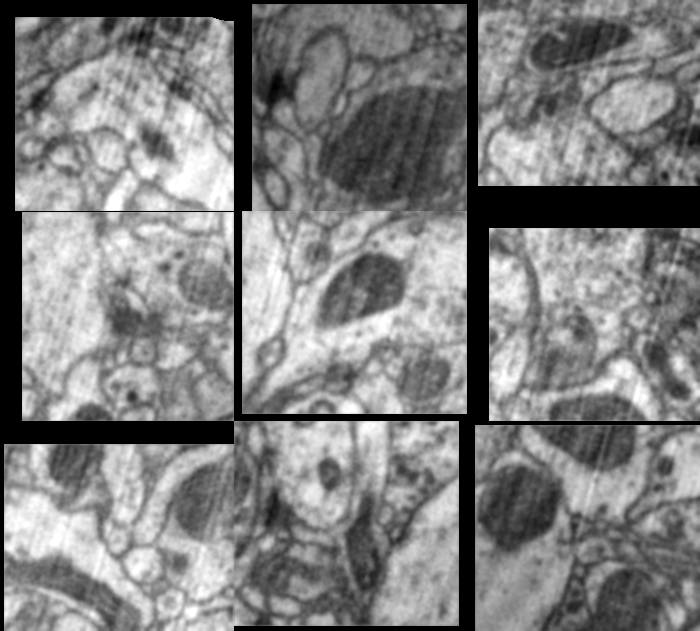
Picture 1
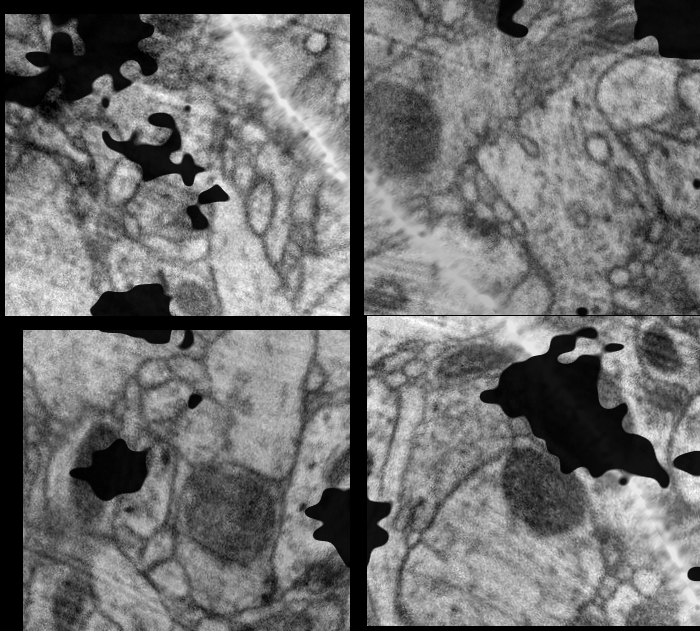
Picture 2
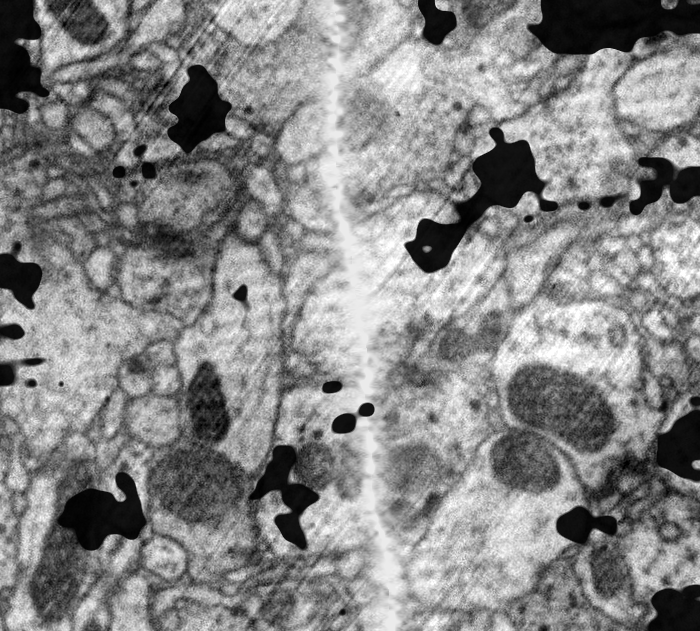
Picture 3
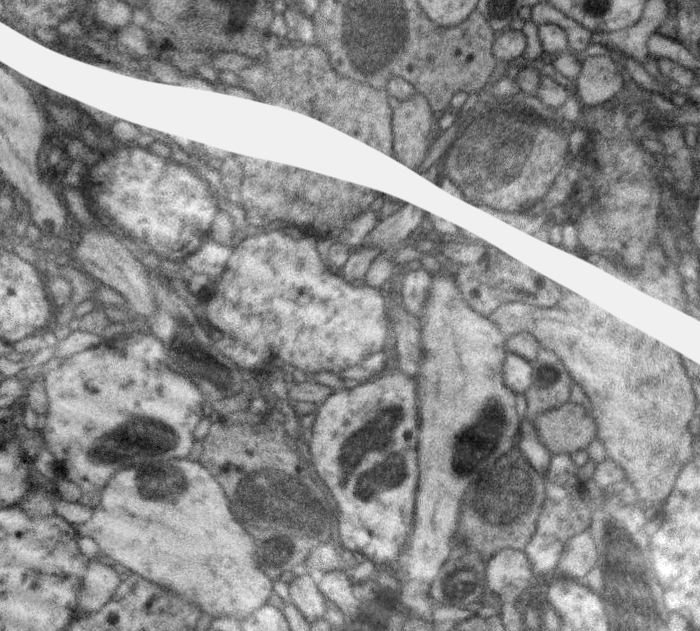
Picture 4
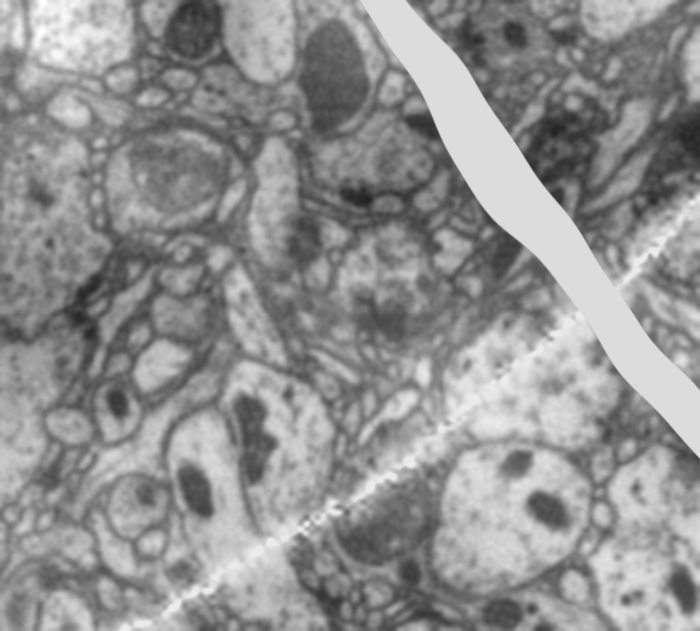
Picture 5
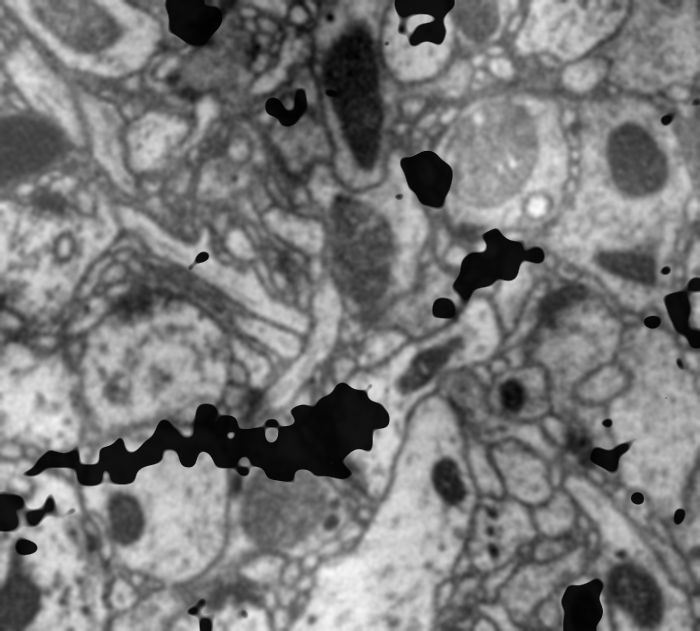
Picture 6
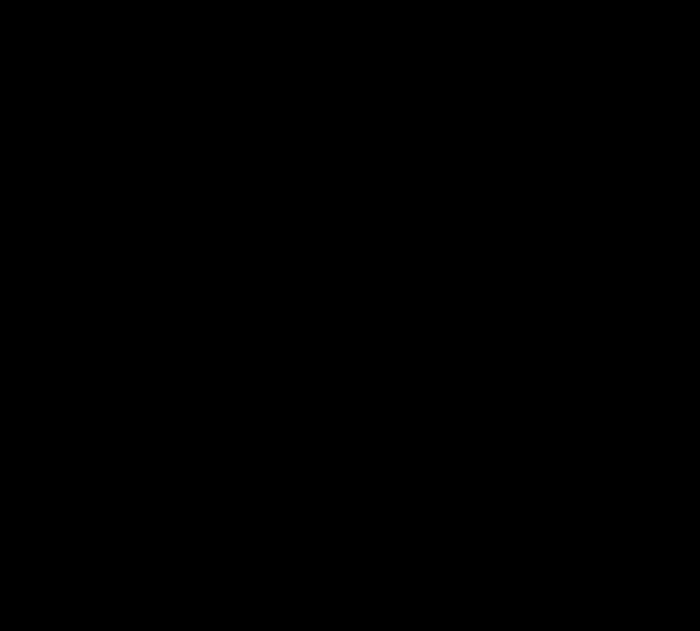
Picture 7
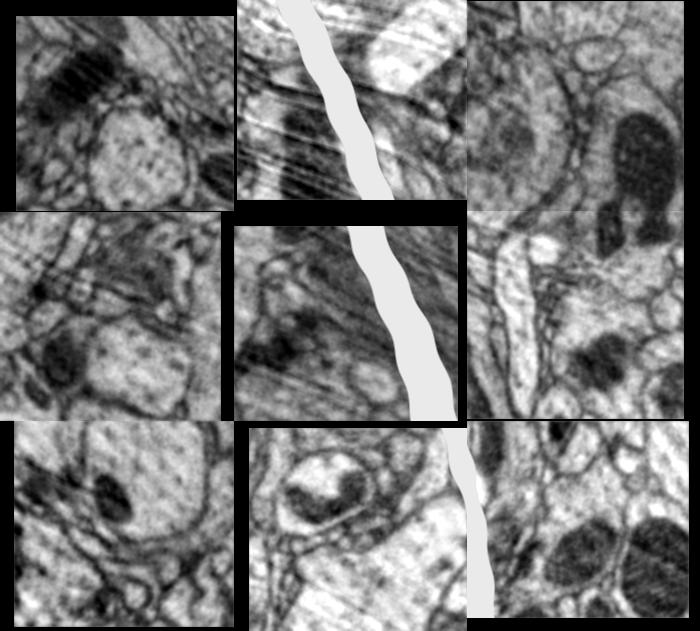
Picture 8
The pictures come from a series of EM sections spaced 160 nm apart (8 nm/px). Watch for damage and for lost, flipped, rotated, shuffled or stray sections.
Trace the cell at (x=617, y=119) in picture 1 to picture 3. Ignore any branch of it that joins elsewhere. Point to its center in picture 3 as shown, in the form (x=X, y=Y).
(x=663, y=91)

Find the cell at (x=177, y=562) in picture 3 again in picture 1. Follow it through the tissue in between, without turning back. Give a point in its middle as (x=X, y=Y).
(x=143, y=564)

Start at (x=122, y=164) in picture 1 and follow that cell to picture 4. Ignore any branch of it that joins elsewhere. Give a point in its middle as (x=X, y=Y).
(x=599, y=80)

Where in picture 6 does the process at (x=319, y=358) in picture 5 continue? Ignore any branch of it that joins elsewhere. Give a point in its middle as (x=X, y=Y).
(x=288, y=346)

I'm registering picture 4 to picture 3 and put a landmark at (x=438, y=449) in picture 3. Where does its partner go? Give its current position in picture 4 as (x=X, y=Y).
(x=254, y=480)

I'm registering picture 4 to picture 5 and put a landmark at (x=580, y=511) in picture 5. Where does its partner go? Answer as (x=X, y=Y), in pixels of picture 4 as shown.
(x=97, y=515)

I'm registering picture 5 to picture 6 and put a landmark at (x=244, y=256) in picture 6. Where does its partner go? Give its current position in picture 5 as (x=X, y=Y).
(x=427, y=274)

